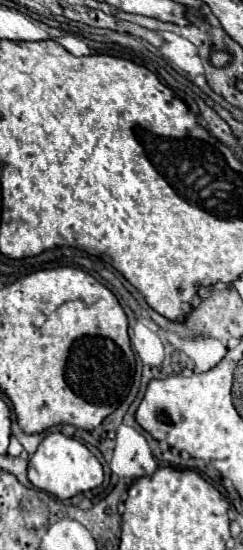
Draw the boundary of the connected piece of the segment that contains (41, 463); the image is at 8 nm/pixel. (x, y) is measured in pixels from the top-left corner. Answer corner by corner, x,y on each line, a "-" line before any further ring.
58,431
46,435
46,439
38,445
36,453
28,459
28,479
34,487
56,495
58,499
70,499
82,491
94,489
102,483
102,465
100,461
82,445
80,441
66,437

